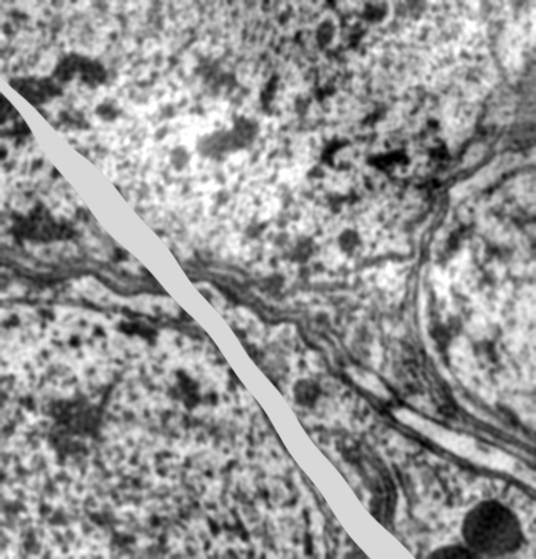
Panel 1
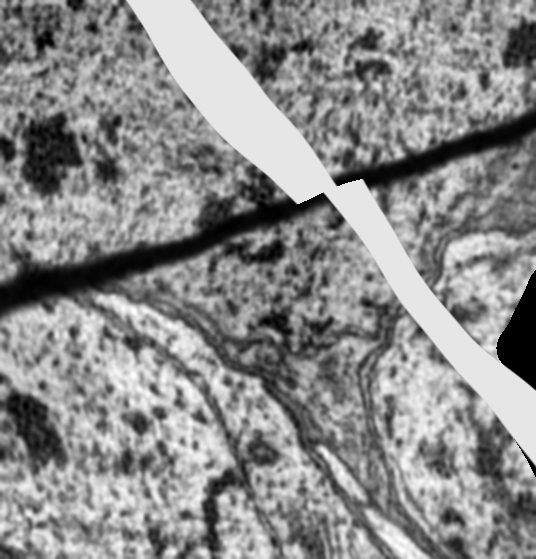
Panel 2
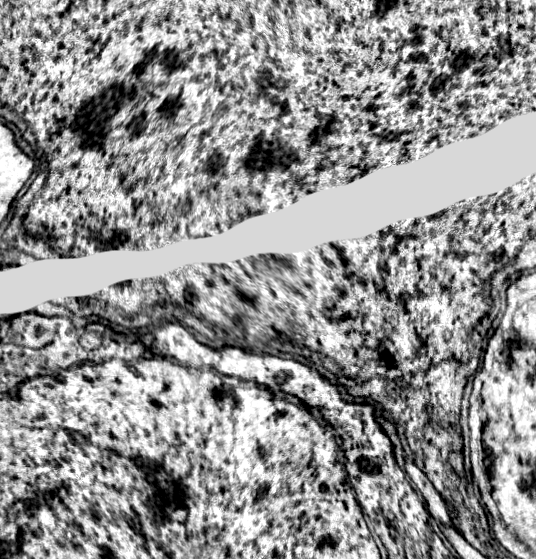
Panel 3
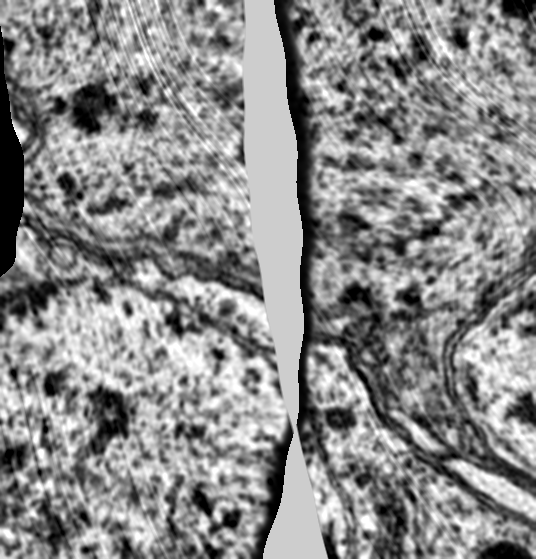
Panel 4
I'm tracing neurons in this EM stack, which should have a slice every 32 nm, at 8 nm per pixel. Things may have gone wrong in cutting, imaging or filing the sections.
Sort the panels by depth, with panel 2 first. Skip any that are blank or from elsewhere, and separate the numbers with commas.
2, 4, 3, 1

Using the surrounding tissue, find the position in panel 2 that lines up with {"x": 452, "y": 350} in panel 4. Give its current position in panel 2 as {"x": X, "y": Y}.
{"x": 367, "y": 378}

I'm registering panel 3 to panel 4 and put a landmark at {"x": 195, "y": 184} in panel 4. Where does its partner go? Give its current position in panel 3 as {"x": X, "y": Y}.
{"x": 190, "y": 203}

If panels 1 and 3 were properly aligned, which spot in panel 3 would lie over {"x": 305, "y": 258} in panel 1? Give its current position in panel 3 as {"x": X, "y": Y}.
{"x": 382, "y": 354}

